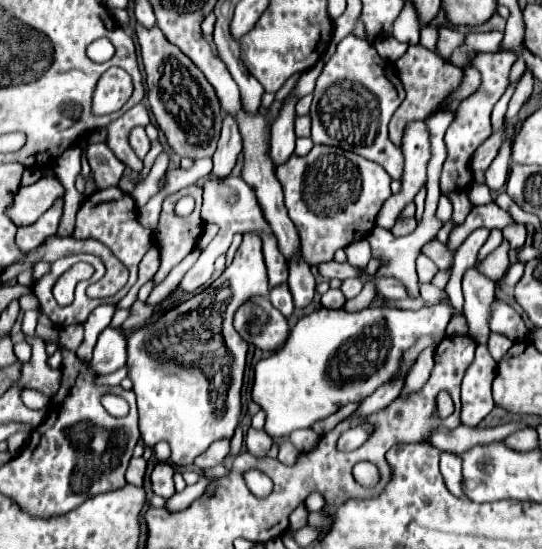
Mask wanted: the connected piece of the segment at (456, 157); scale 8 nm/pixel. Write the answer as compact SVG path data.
M475 53L473 67L479 69L481 73L481 85L479 89L469 95L465 101L455 111L453 119L453 129L449 127L445 133L445 143L447 143L447 159L443 163L443 173L441 173L441 191L467 191L471 187L473 175L469 169L469 159L475 153L475 149L491 135L491 111L493 105L499 101L499 97L507 89L507 77L511 65L517 61L513 53Z

